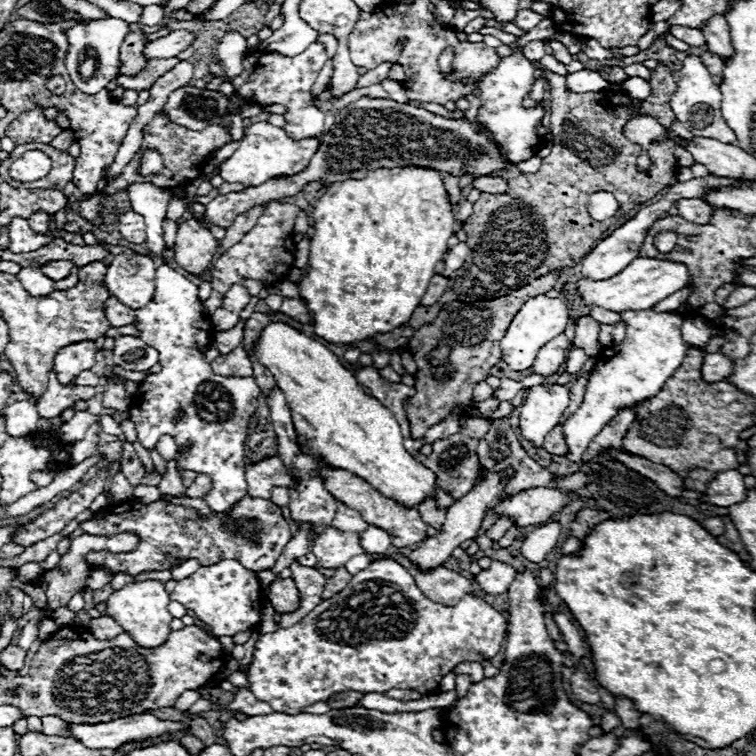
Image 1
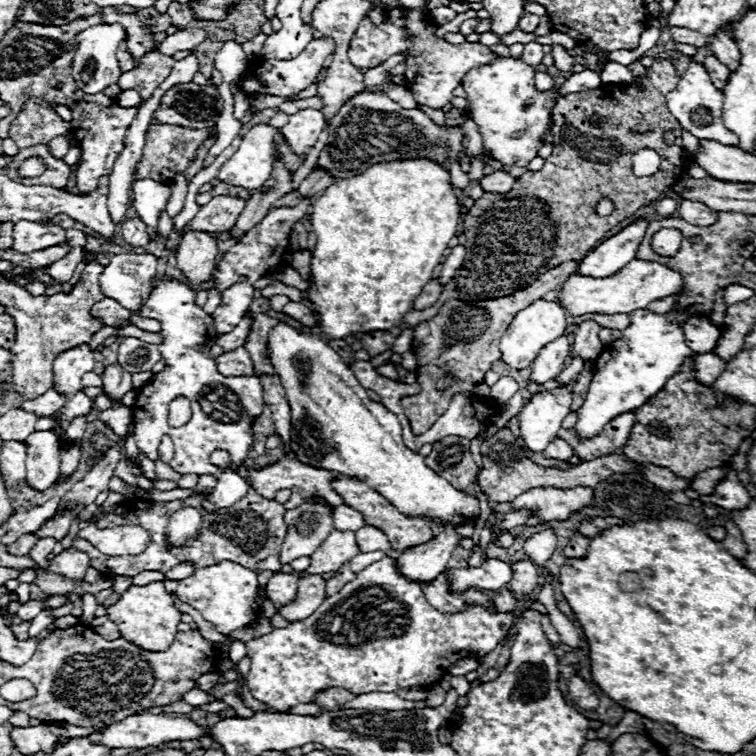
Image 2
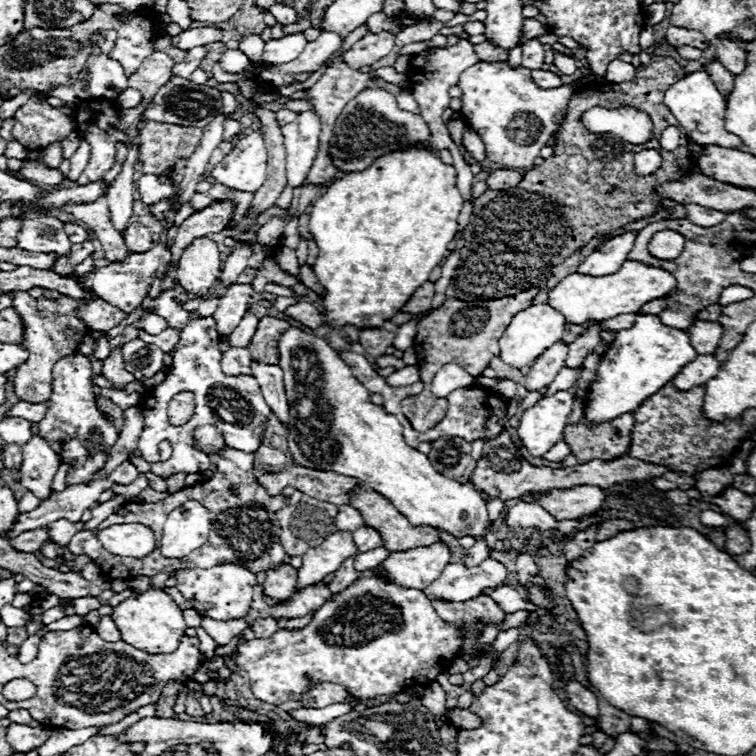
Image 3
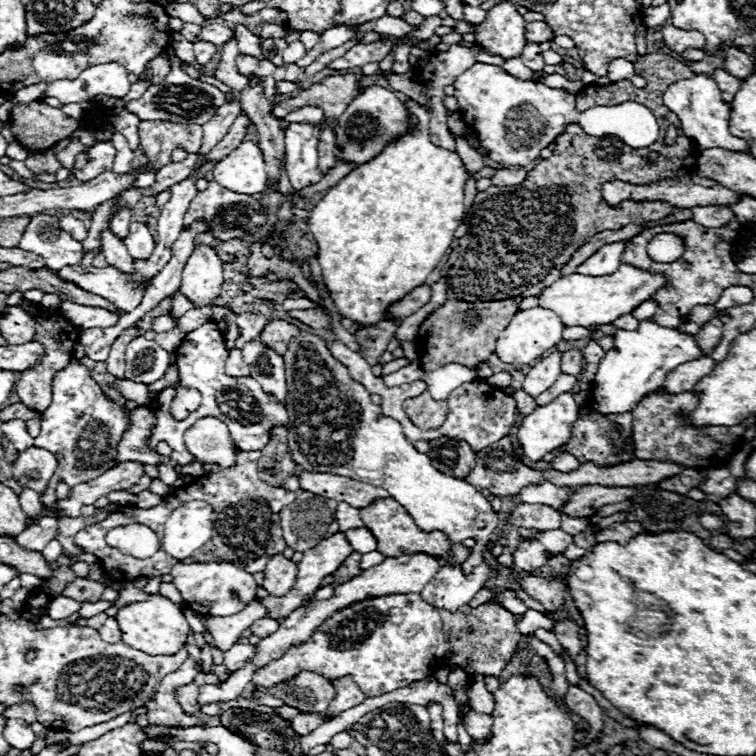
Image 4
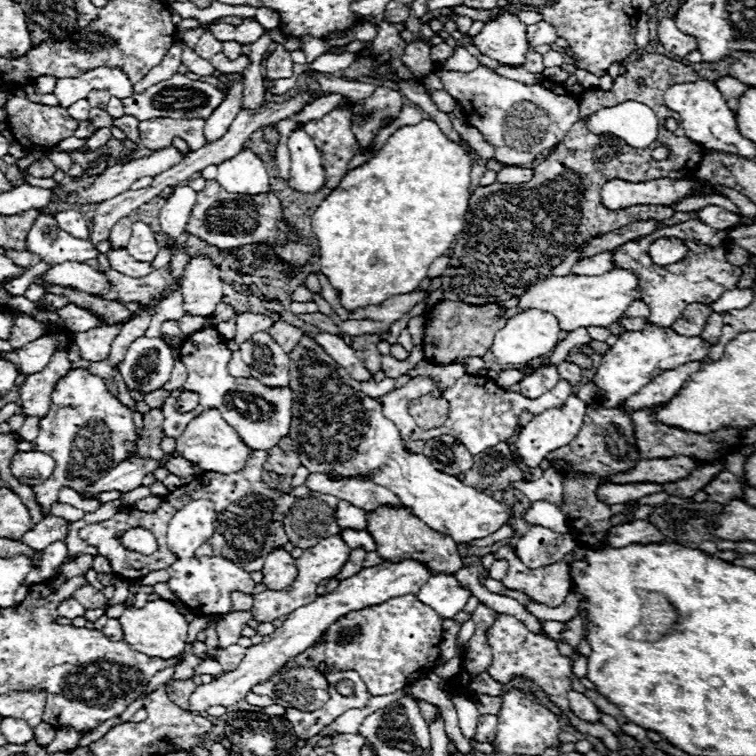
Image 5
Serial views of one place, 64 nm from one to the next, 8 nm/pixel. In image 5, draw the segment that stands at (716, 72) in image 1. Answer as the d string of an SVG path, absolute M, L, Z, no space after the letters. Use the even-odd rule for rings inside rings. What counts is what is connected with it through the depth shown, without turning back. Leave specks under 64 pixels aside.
M720 76L720 78L716 80L716 84L718 84L718 90L722 92L724 100L728 100L728 102L730 102L730 108L736 112L738 96L746 90L746 84L738 82L738 80L732 78L732 76Z

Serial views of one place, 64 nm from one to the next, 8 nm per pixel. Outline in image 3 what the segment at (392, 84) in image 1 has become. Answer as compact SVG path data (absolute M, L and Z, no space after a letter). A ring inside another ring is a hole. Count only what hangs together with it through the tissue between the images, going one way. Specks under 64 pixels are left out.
M402 90L401 93L396 96L396 101L401 109L418 112L418 104L410 92Z

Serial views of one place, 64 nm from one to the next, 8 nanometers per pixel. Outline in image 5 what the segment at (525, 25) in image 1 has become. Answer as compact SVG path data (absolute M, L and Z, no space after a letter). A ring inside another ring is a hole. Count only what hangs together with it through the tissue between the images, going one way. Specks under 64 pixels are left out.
M538 22L526 28L526 38L530 46L540 46L540 44L552 44L556 40L556 32L550 24Z

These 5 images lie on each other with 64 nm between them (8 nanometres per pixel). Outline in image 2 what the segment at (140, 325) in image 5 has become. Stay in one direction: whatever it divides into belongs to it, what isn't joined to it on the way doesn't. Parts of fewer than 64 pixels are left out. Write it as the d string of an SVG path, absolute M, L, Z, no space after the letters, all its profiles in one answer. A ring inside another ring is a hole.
M118 364L108 366L102 374L102 380L104 380L102 388L106 396L112 400L122 400L122 396L132 390L132 374L118 368Z

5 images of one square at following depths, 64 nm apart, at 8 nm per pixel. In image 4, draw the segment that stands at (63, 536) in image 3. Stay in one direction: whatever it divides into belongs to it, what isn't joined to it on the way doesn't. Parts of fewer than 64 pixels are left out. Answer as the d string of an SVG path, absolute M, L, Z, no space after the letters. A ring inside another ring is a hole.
M59 517L58 518L58 534L56 534L56 540L62 544L64 552L66 554L72 554L72 556L79 556L84 554L83 550L78 550L74 544L74 536L81 529L87 526L98 523L107 517L79 517L79 518L69 518L69 517Z

